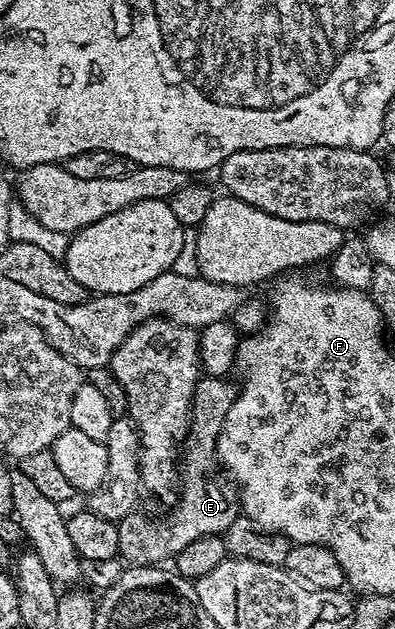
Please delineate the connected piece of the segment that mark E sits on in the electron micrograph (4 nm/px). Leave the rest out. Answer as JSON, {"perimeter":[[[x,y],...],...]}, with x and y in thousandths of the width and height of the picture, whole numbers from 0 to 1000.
{"perimeter":[[[509,596],[496,607],[496,620],[486,626],[486,645],[481,647],[481,680],[471,687],[466,711],[456,719],[456,774],[448,777],[446,790],[451,797],[441,801],[441,809],[423,817],[420,827],[377,827],[370,820],[332,817],[301,827],[299,847],[304,849],[301,879],[327,895],[339,900],[400,900],[413,893],[438,892],[441,886],[466,874],[466,868],[478,868],[496,862],[496,855],[509,852],[559,852],[597,830],[608,817],[608,797],[603,777],[590,763],[559,749],[547,736],[547,714],[552,711],[552,692],[562,688],[567,665],[577,665],[577,652],[587,649],[587,639],[597,628],[595,612],[582,612],[585,606],[567,598]]]}

